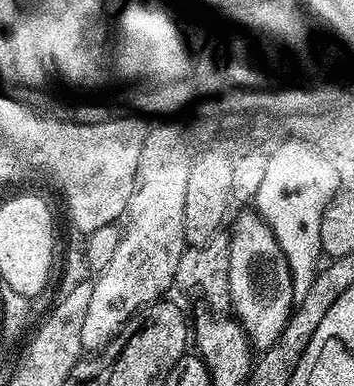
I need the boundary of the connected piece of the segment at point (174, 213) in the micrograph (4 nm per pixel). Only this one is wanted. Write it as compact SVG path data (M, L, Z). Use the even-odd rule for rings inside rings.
M159 121L159 124L148 126L147 136L145 137L145 149L141 149L141 165L137 165L137 181L135 182L136 189L134 195L131 196L131 205L129 208L129 218L126 220L127 231L122 232L119 244L117 245L117 253L113 257L113 261L109 263L106 270L100 272L96 279L96 283L92 282L90 284L91 297L89 301L89 310L87 316L85 317L84 328L81 329L81 345L83 346L84 352L87 353L98 353L123 330L123 327L130 319L134 319L136 315L140 314L144 309L150 308L152 305L158 304L159 299L167 290L172 290L175 274L179 268L179 264L184 262L185 255L183 251L188 250L187 242L185 241L185 193L189 189L189 177L191 176L191 169L193 166L193 156L191 157L190 153L187 152L187 139L188 136L178 131L174 127L174 122L171 121Z

